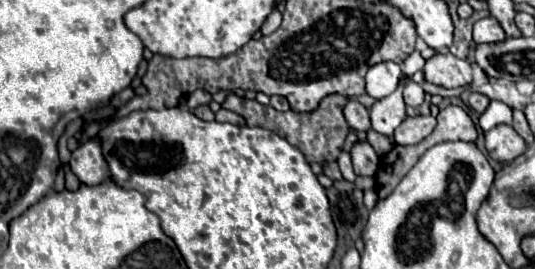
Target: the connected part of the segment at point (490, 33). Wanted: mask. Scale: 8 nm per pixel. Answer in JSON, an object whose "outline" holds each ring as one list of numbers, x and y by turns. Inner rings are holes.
{"outline":[[493,16,477,20,473,26,473,42,475,44,493,44,493,42,503,42,505,32,501,26,497,26,497,20]]}

